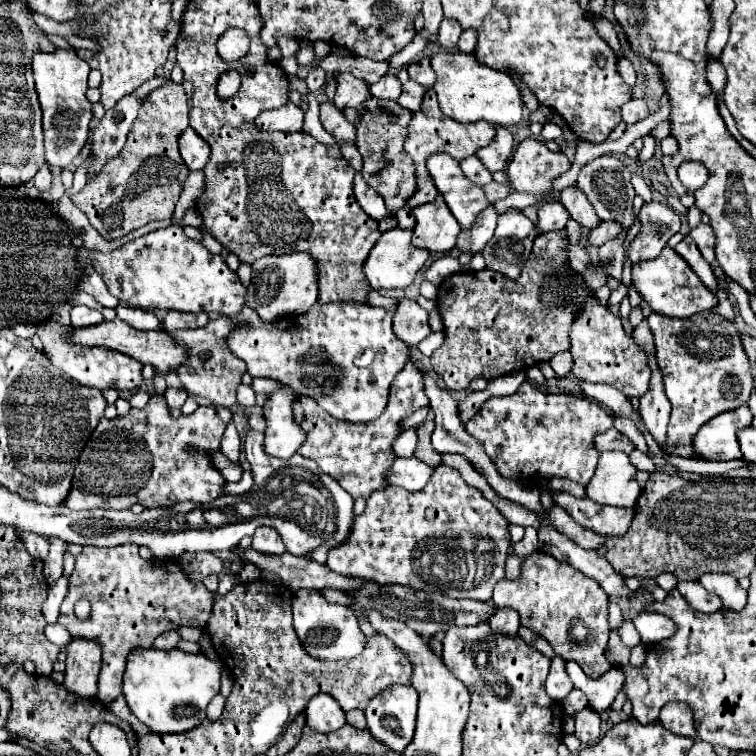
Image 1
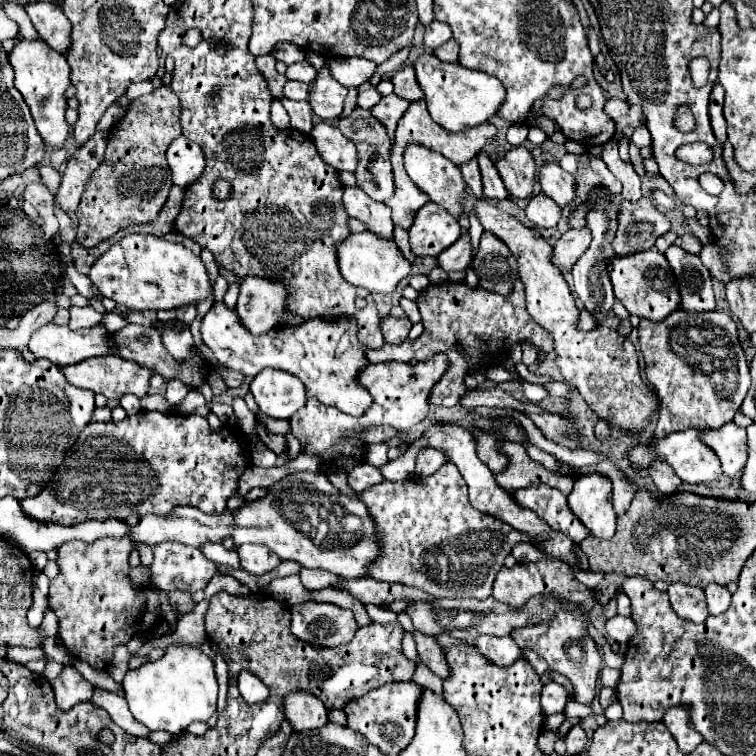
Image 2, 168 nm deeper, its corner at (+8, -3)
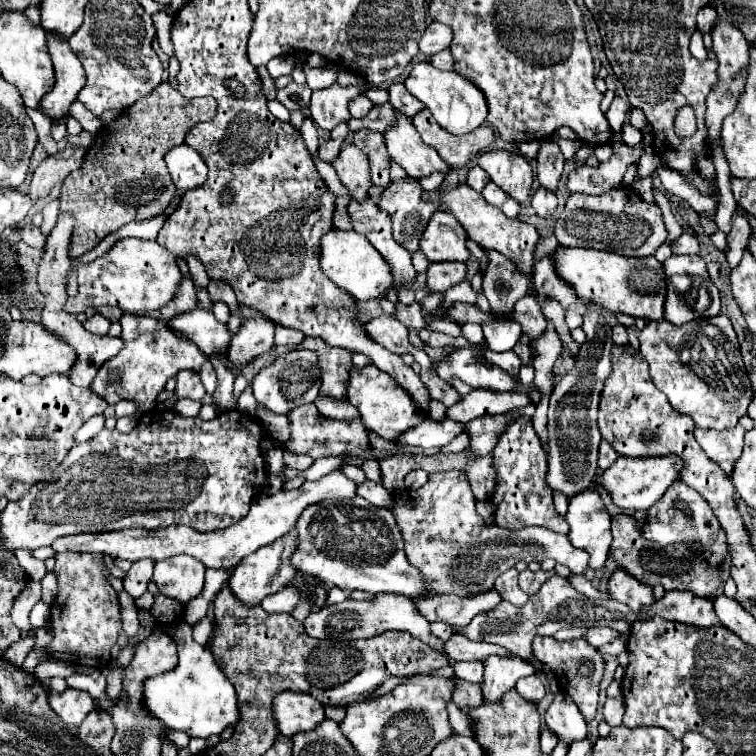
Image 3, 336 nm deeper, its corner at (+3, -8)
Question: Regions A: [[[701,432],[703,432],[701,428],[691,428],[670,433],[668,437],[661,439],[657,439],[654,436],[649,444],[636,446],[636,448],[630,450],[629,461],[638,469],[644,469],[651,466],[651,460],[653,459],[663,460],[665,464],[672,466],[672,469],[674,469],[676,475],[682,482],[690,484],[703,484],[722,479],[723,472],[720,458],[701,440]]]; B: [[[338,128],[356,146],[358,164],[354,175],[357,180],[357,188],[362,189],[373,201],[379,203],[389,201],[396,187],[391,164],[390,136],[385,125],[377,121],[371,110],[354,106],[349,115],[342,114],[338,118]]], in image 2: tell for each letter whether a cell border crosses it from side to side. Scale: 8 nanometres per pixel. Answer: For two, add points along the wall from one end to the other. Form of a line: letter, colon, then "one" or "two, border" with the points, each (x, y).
A: one
B: one

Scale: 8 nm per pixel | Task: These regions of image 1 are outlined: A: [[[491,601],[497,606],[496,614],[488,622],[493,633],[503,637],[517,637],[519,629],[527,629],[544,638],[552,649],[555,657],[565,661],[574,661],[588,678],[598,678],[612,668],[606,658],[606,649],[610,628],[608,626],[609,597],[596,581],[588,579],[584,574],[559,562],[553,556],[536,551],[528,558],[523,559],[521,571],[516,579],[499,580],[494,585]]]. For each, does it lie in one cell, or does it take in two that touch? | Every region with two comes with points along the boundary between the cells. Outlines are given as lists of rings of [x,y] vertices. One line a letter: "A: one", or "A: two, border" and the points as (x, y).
A: two, border (497, 607), (503, 606), (512, 609), (519, 618), (519, 624), (522, 627)

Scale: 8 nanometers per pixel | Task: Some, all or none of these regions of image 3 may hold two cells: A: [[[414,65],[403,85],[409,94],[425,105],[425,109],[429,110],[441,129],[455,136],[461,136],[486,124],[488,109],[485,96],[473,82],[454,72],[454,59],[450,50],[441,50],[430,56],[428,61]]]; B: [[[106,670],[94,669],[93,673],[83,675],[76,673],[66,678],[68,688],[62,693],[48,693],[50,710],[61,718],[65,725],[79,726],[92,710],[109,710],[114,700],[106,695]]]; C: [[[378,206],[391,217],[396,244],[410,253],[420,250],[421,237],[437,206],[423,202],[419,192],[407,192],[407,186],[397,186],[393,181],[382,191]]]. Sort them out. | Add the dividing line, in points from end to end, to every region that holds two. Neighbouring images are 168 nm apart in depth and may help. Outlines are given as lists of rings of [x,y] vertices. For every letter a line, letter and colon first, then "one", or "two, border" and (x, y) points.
A: two, border (427, 61), (439, 69), (453, 71)
B: two, border (68, 687), (83, 689), (96, 703), (97, 707)
C: one

